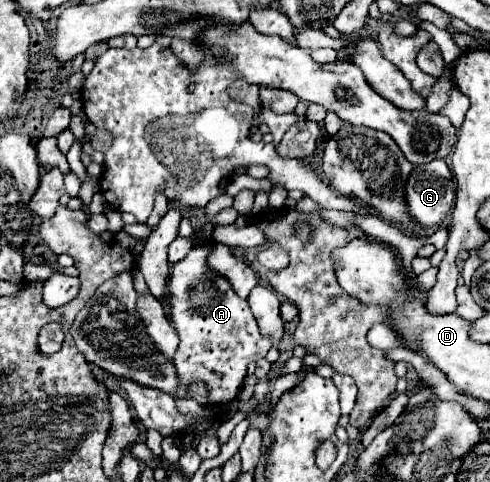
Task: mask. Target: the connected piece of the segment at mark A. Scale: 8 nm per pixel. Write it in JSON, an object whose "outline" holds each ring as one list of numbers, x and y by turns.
{"outline":[[213,245,193,247,181,261,171,263,171,275,167,279,167,303,171,309,169,319,179,335,179,347,173,357,179,387,185,389,193,381,201,379,209,389,209,405,175,397,177,411,181,415,195,417,197,421,219,417,237,397,247,373,247,365,265,357,273,345,271,337,261,335,247,301,233,291,231,283,223,275,209,269,207,255,211,251]]}

